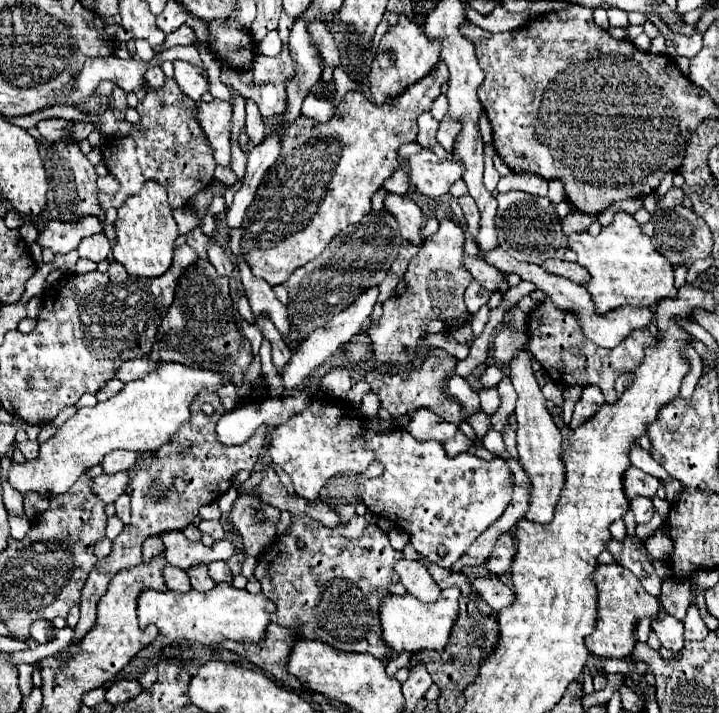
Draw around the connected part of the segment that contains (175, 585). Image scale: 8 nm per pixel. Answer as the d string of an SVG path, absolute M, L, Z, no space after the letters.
M166 565L164 571L162 571L162 577L164 577L164 583L170 591L190 591L190 581L188 581L188 575L186 571L182 569L176 569L172 565Z

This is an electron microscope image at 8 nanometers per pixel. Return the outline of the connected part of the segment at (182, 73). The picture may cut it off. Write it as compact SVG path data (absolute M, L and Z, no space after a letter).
M174 61L174 79L180 91L188 95L192 101L200 101L202 93L206 93L210 87L210 83L202 77L200 69L186 61Z

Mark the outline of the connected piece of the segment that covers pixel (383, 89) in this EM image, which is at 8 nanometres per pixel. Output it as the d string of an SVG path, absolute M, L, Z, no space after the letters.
M400 17L398 25L392 27L380 41L378 47L378 55L370 65L370 73L368 73L368 87L370 93L374 97L374 101L378 105L386 103L392 97L398 97L400 93L404 93L410 85L418 83L422 77L426 77L434 65L440 59L440 45L430 43L424 37L422 27L416 21L404 21L404 17Z

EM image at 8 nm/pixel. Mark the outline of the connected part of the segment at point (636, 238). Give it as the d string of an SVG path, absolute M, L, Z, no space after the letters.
M618 211L614 221L602 227L596 237L590 233L572 233L568 237L568 249L576 253L578 265L590 273L590 281L584 283L584 287L592 295L598 315L606 315L624 305L654 307L660 299L676 297L678 293L672 265L654 249L634 217L624 211Z

